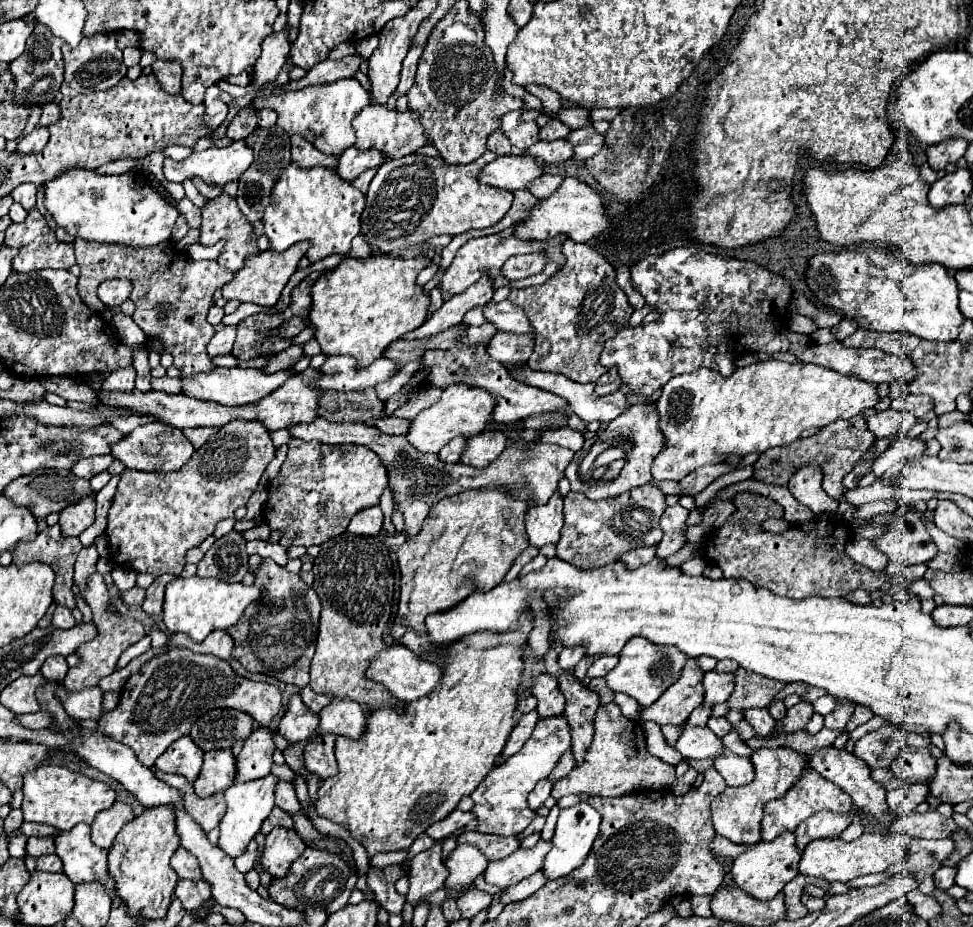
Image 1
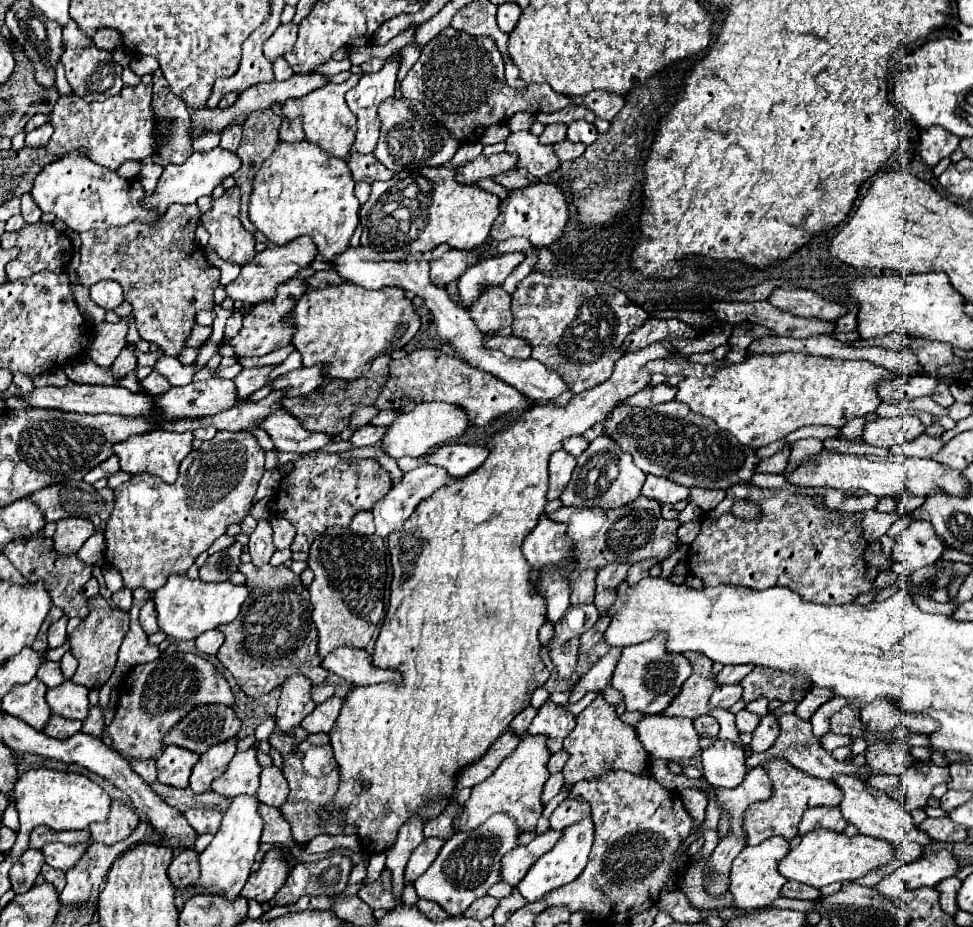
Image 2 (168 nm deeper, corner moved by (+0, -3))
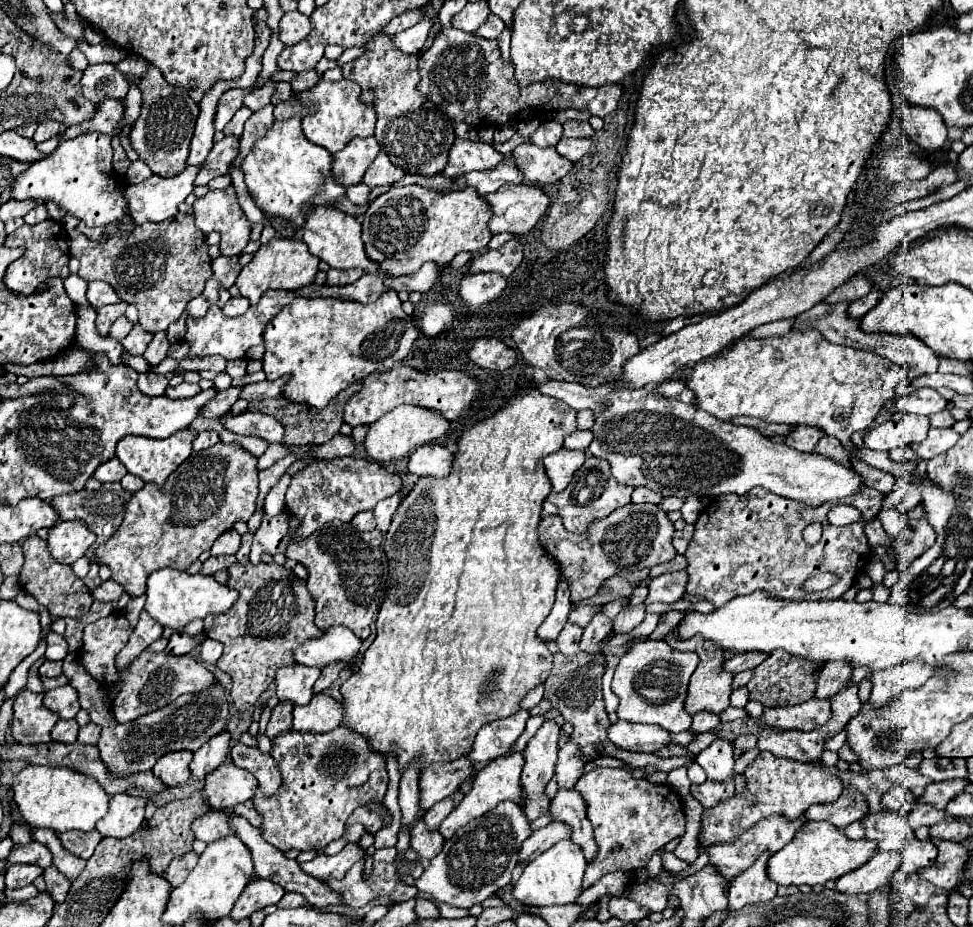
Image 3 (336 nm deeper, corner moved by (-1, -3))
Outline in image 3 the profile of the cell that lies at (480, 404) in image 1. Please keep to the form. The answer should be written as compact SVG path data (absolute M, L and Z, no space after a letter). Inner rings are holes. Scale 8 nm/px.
M399 405L375 423L371 423L369 433L365 437L365 449L371 455L373 461L385 463L391 459L403 459L409 457L415 447L421 447L423 443L441 439L449 431L449 421L439 415L439 411L431 411L425 407L415 407L415 405Z

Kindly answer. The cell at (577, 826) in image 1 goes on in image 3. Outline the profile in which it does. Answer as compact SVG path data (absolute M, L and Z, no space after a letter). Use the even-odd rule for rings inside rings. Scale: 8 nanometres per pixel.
M559 841L537 859L533 859L525 869L519 881L513 887L513 893L521 903L535 905L535 907L551 907L551 905L567 905L573 903L581 893L581 879L585 871L587 859L581 847L573 841Z

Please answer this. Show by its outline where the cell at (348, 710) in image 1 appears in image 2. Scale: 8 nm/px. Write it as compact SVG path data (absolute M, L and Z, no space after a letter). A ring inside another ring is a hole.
M330 697L324 703L316 705L316 709L302 721L302 729L306 729L308 733L328 733L332 731L338 711L342 709L342 699L338 697Z

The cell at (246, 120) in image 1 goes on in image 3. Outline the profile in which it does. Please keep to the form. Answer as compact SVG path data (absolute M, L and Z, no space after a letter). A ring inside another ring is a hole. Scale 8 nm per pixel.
M225 135L219 143L213 145L213 149L207 155L207 161L203 165L203 171L199 171L195 183L197 185L207 185L213 177L225 175L237 153L239 153L239 139L235 139L231 135Z

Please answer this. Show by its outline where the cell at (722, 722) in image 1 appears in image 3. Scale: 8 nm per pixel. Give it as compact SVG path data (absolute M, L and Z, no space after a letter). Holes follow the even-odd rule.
M701 711L701 713L695 713L693 715L693 723L691 723L691 733L705 733L705 731L711 731L719 725L719 715L715 713L707 713L707 711Z

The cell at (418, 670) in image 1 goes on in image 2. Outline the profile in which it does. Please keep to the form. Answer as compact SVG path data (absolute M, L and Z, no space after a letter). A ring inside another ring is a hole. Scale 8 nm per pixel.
M350 645L336 647L330 655L326 655L320 665L326 671L332 671L352 685L374 685L382 681L398 681L400 675L394 669L376 669L370 663L370 655L364 649L356 649Z

